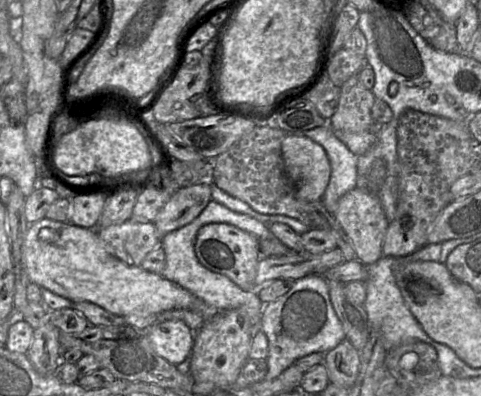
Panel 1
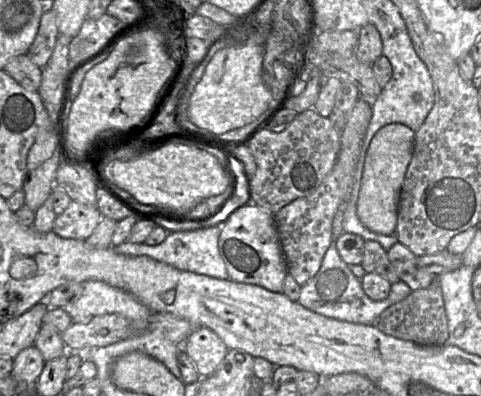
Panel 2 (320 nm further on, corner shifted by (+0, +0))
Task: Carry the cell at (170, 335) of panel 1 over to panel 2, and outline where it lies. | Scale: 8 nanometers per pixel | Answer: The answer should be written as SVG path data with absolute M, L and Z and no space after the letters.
M197 327L182 344L181 351L192 360L200 377L207 377L215 372L228 350L214 331Z

